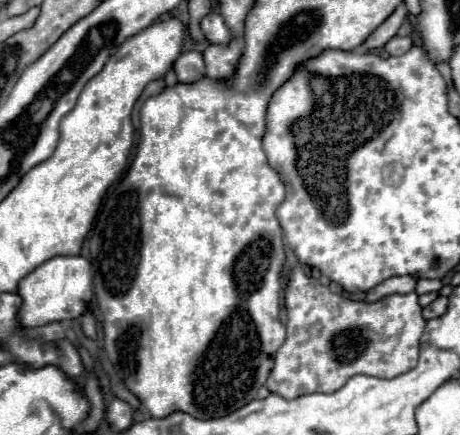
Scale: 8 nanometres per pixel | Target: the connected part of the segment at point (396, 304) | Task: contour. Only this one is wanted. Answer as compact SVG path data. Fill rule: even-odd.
M293 267L289 269L289 283L285 289L285 307L289 317L287 339L279 347L275 367L265 383L271 393L277 393L285 399L295 399L309 393L335 393L353 375L365 373L391 379L405 371L411 371L417 365L419 339L425 329L425 319L421 315L421 305L417 303L415 291L407 295L389 295L375 303L349 301L331 293L317 279L307 275L301 267Z

